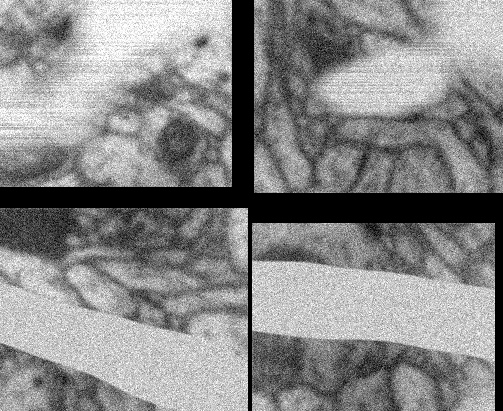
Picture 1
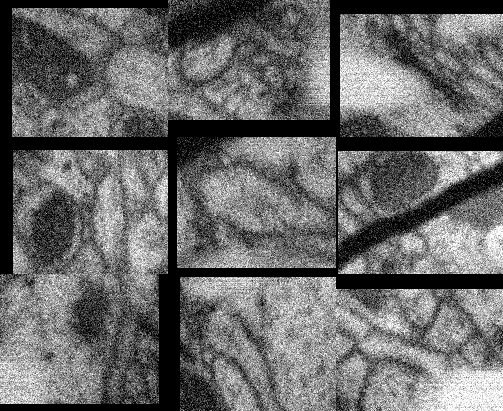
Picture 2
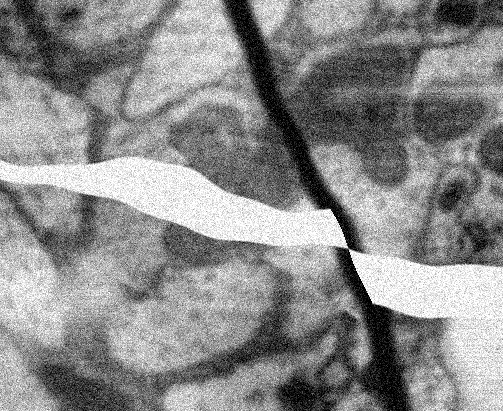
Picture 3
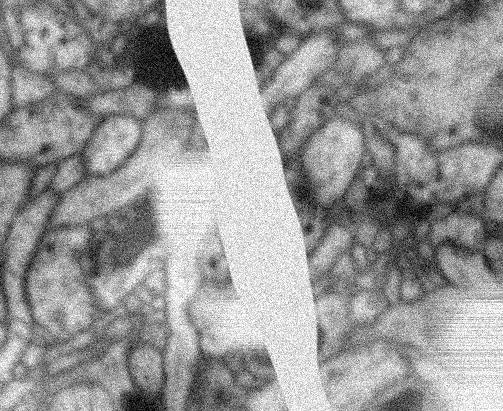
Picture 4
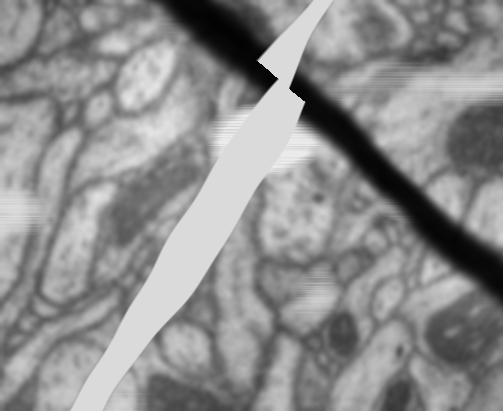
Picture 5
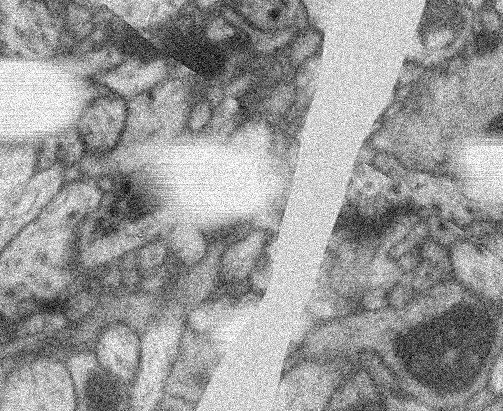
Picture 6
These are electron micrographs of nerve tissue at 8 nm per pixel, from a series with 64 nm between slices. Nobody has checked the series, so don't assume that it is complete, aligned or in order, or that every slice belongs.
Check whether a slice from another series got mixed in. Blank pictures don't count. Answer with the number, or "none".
3

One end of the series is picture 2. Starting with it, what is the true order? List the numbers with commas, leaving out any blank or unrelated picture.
2, 1, 5, 4, 6

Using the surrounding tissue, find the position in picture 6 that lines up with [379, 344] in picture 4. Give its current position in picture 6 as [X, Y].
[343, 347]

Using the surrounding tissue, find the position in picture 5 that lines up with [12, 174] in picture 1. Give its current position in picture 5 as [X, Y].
[473, 352]

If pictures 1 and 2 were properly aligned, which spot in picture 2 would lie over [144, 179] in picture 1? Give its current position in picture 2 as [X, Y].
[20, 268]

